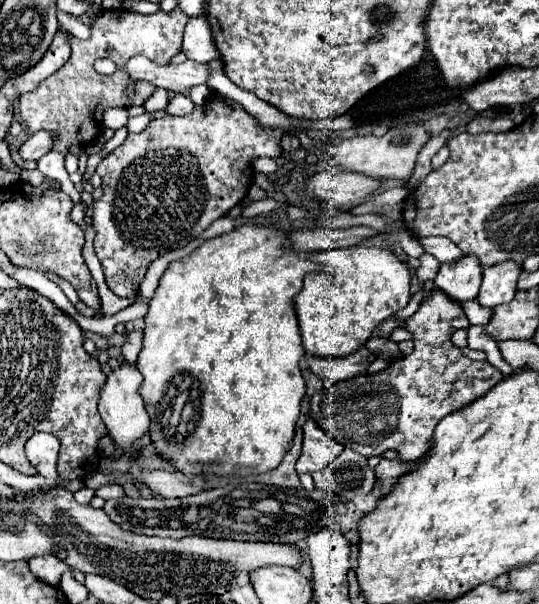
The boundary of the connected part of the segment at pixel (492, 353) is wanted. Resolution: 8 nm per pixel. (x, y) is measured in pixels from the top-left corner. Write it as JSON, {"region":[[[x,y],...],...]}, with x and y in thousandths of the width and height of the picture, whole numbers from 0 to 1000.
{"region":[[[870,540],[866,543],[866,573],[878,579],[896,579],[904,583],[904,596],[926,609],[933,616],[933,623],[944,623],[944,616],[952,616],[952,609],[933,596],[922,566],[900,553],[900,546],[892,540]]]}

